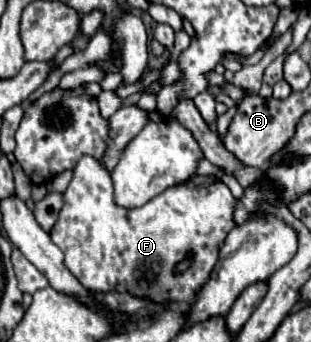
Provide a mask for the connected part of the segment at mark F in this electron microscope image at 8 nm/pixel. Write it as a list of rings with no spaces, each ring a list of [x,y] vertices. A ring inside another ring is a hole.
[[[84,155],[64,191],[64,207],[50,235],[64,251],[64,263],[70,273],[88,291],[130,291],[138,297],[152,297],[156,303],[192,303],[196,291],[208,281],[220,245],[234,227],[234,203],[236,199],[224,183],[194,175],[142,207],[124,209],[114,203],[110,173],[98,159]],[[190,249],[194,253],[192,267],[176,275],[174,265]]]

